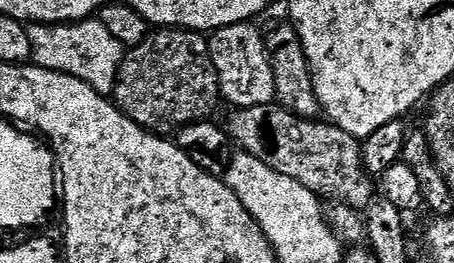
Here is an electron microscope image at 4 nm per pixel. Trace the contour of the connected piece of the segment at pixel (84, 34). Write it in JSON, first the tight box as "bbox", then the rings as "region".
{"bbox":[26,19,125,95],"region":[[[98,19],[85,21],[68,21],[62,25],[45,25],[31,23],[26,26],[31,48],[31,61],[40,70],[47,73],[64,73],[73,75],[73,79],[81,79],[81,83],[89,83],[93,91],[104,95],[115,92],[115,80],[119,64],[123,62],[125,46],[117,43],[113,35],[105,27],[101,27]]]}

